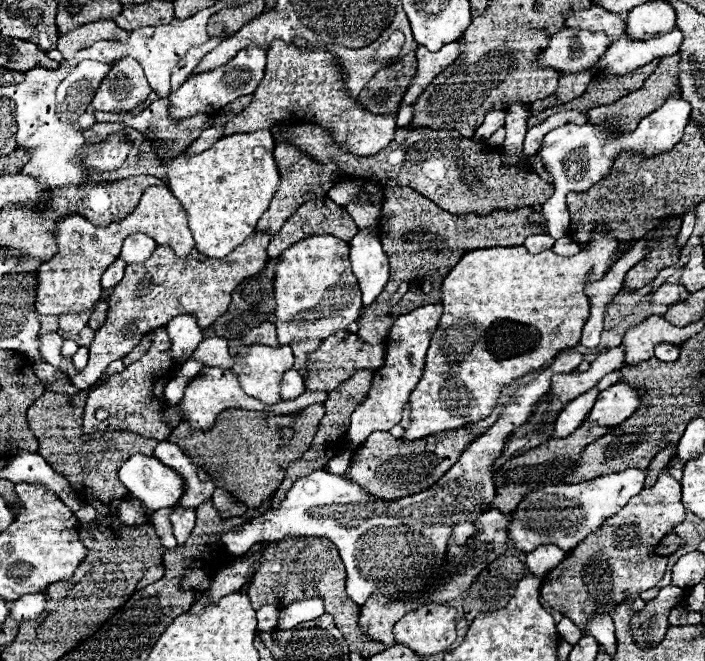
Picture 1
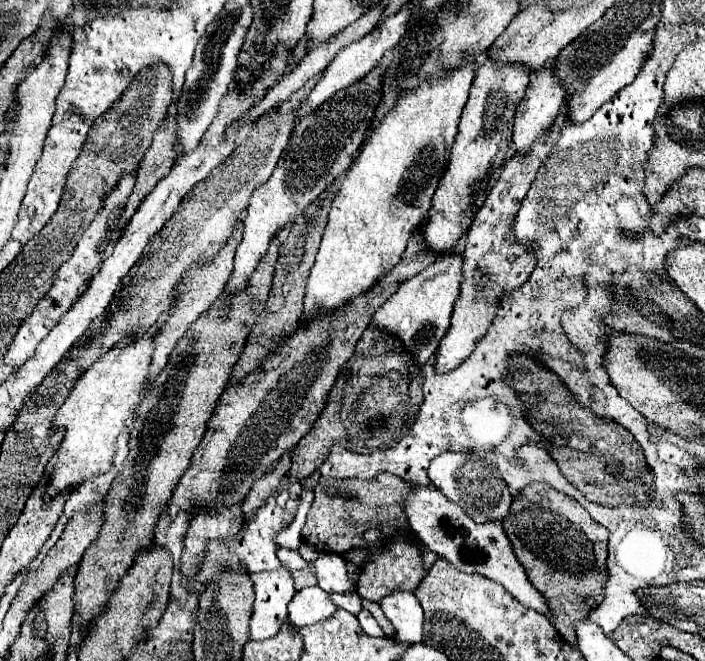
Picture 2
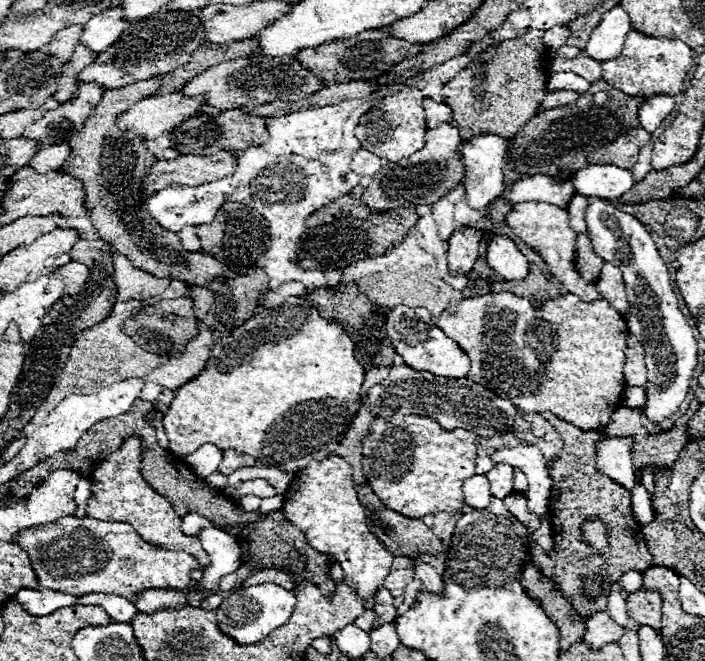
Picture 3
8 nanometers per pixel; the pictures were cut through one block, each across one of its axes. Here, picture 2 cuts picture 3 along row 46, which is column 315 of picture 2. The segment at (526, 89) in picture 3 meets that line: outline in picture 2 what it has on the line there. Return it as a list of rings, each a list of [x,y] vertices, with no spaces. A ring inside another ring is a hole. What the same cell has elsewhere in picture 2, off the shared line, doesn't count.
[[[380,472],[376,480],[336,480],[320,478],[314,488],[314,502],[308,512],[308,520],[302,528],[302,538],[306,544],[316,546],[320,552],[344,554],[354,548],[366,548],[362,534],[368,528],[380,528],[384,534],[394,534],[400,528],[408,528],[404,514],[404,500],[410,490],[410,484],[402,478]]]

